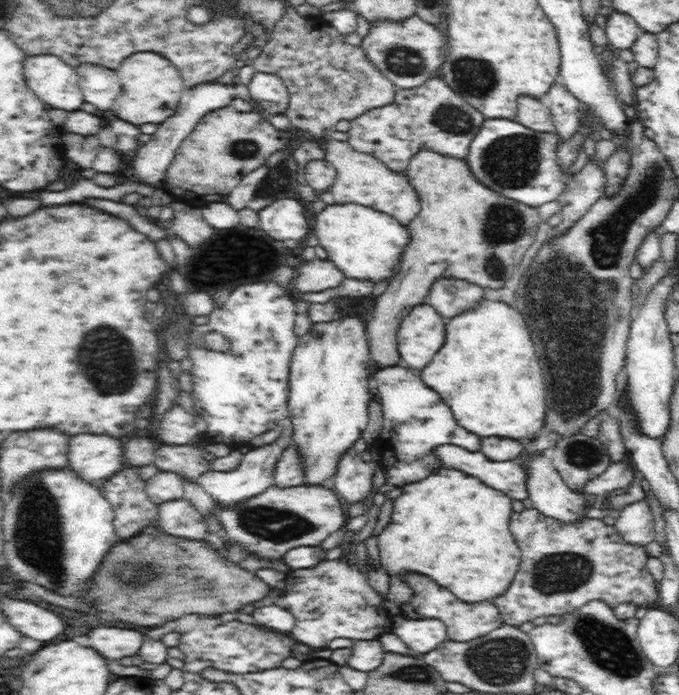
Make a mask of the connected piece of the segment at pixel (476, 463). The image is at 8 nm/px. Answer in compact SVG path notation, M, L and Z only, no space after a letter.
M455 444L438 446L436 457L444 467L466 472L484 484L505 492L511 499L526 502L525 472L523 466L516 462L492 460L482 451L469 451Z

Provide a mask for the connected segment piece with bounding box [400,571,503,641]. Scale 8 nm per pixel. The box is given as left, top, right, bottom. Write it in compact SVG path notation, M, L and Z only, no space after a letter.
M406 572L402 580L411 595L409 599L401 604L400 614L407 619L440 619L446 623L447 638L454 641L469 641L486 636L489 632L496 630L502 623L500 609L495 603L488 599L486 602L467 603L456 597L452 591L440 584L434 584L430 576L414 576L414 572Z

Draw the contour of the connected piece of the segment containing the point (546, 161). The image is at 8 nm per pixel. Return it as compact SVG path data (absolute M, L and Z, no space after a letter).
M485 119L472 139L466 162L474 178L488 188L534 208L558 200L568 177L558 161L562 137L554 131L536 131L516 119Z

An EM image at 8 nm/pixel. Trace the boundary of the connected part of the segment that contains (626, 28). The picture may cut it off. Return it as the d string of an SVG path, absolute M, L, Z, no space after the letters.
M612 8L612 11L605 16L603 28L606 36L616 48L631 48L631 44L641 34L641 28L630 15Z

